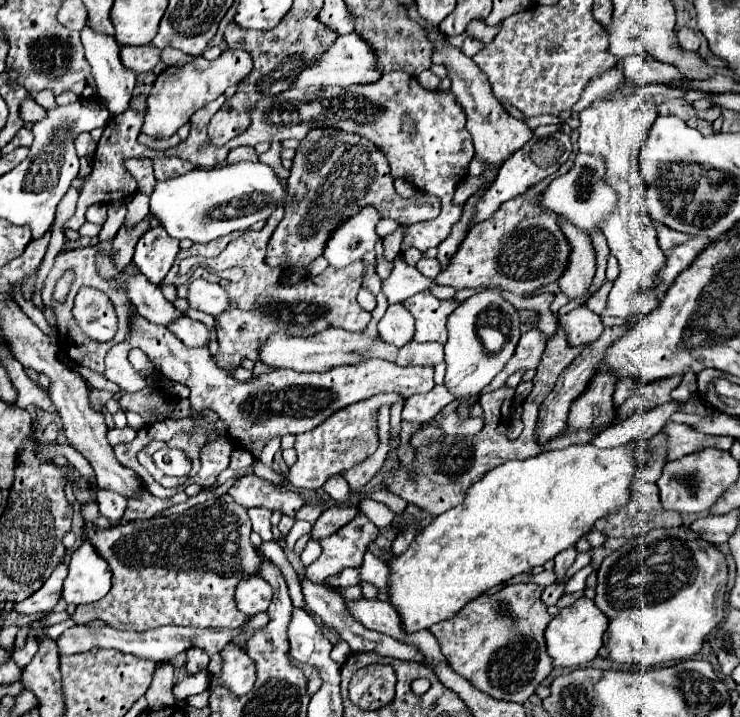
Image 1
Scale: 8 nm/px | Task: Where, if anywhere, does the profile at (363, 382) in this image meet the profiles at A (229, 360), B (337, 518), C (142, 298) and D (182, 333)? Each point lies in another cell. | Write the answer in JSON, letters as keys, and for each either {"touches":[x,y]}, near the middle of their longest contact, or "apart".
{"A":{"touches":[222,368]},"B":"apart","C":{"touches":[148,320]},"D":{"touches":[182,341]}}

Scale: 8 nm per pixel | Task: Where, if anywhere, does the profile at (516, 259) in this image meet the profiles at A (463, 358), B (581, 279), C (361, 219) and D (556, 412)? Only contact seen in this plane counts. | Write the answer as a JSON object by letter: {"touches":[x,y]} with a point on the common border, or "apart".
{"A":{"touches":[494,288]},"B":{"touches":[568,245]},"C":"apart","D":"apart"}

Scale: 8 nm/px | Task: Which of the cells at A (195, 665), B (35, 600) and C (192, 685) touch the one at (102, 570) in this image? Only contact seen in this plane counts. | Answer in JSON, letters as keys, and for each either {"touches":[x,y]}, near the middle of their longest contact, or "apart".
{"A":"apart","B":{"touches":[63,581]},"C":"apart"}

